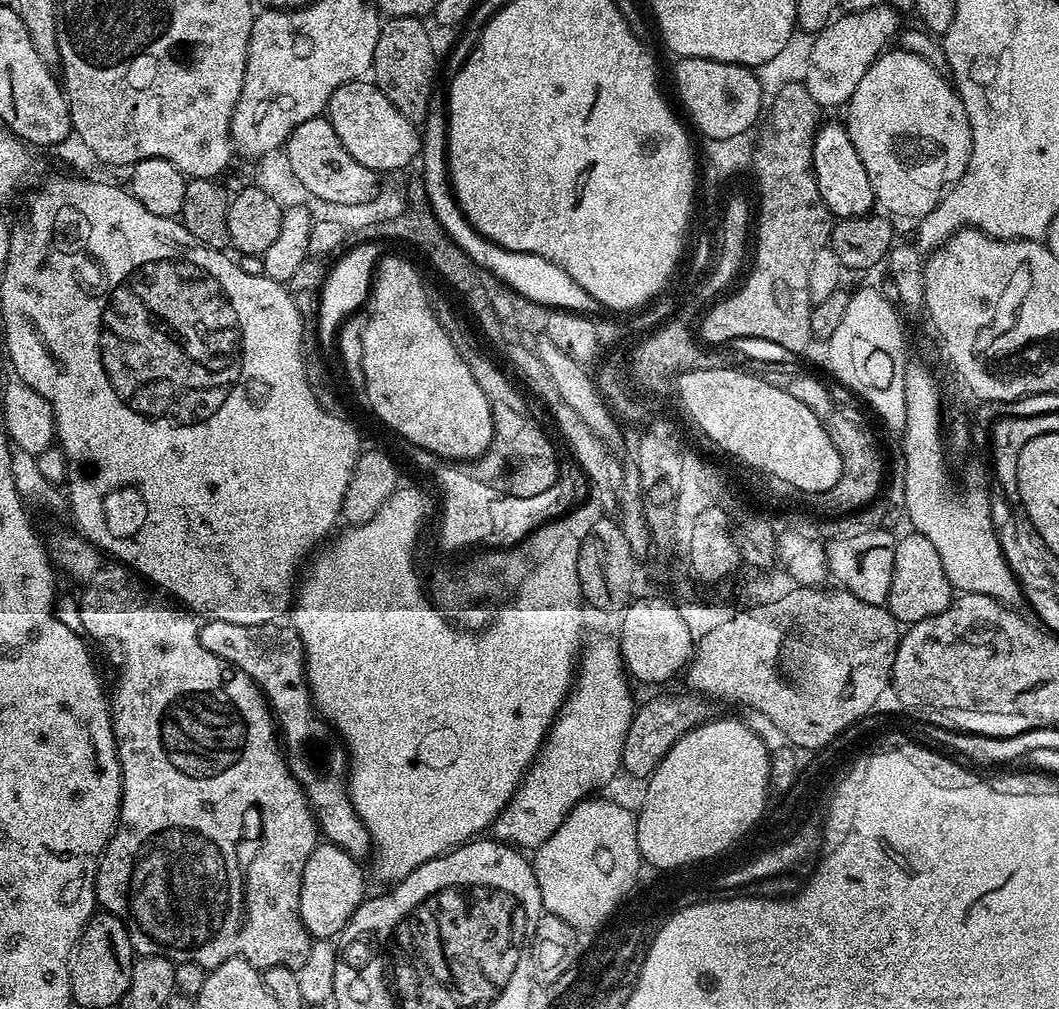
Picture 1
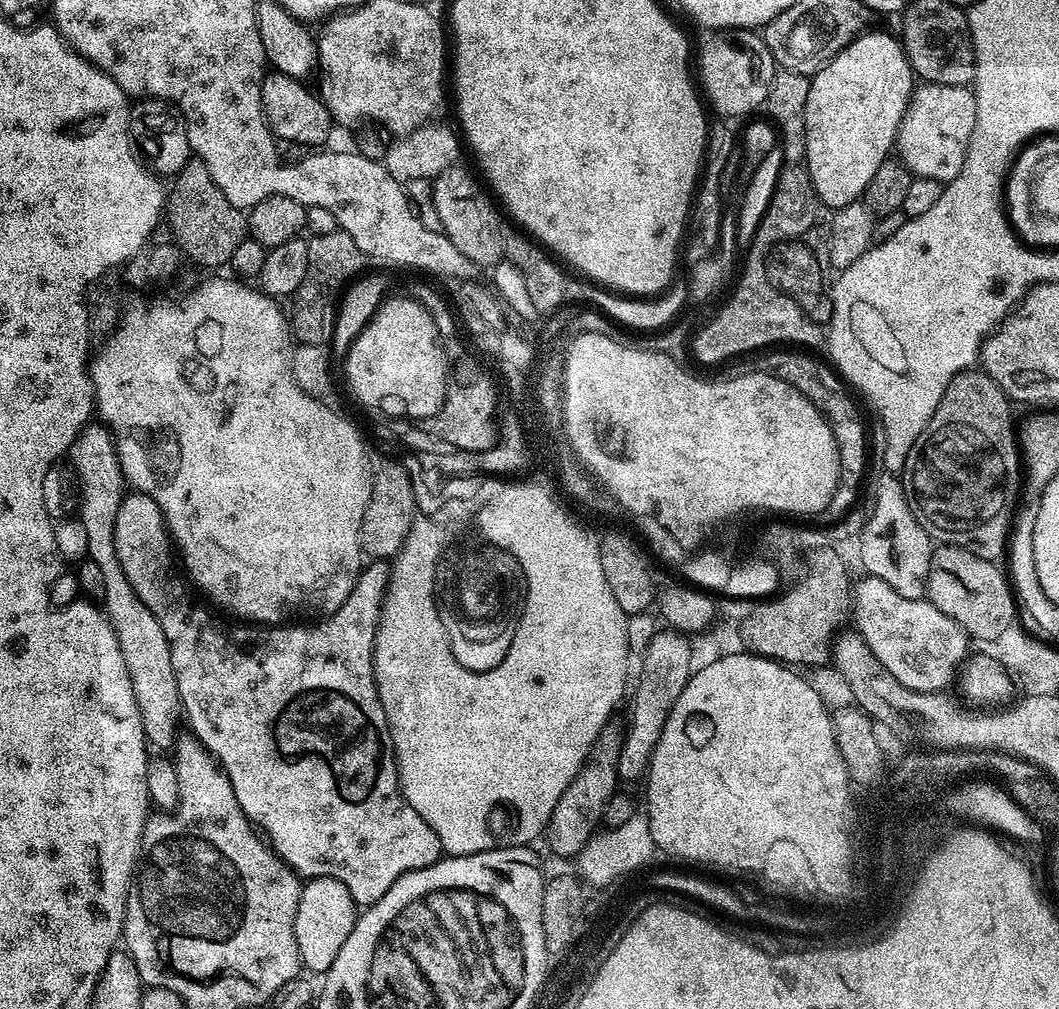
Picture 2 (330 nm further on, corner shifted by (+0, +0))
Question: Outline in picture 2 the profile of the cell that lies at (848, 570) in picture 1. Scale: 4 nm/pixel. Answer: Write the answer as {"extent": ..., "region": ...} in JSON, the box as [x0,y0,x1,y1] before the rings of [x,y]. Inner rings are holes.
{"extent":[864,470,934,599],"region":[[[885,470],[875,479],[880,484],[879,499],[876,514],[873,516],[872,524],[869,524],[864,540],[864,560],[867,560],[869,576],[882,578],[886,586],[894,586],[894,590],[904,598],[925,599],[934,541],[926,534],[926,530],[922,530],[922,526],[918,526],[906,502],[903,479]]]}

